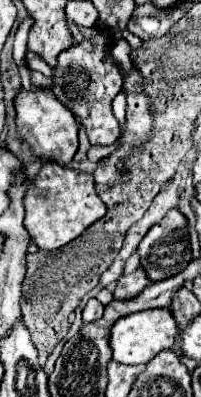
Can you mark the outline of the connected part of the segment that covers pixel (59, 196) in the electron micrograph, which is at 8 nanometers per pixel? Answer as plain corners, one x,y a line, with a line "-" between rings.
43,163
25,195
25,227
31,233
33,243
43,251
53,251
67,245
103,215
105,203
95,191
93,175
57,163

